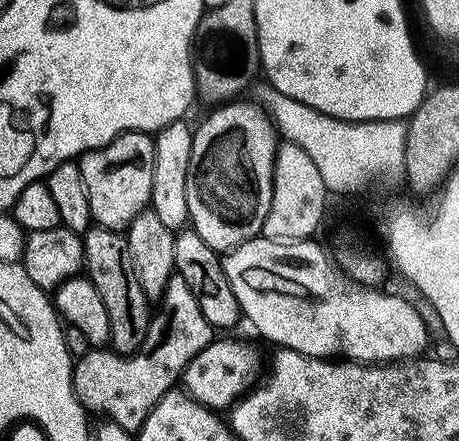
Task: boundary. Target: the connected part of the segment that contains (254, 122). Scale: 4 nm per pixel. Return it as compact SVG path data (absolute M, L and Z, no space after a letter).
M235 99L229 103L219 104L199 125L194 129L194 138L192 139L192 159L188 159L188 215L190 216L189 224L194 225L194 233L210 249L222 249L229 251L235 249L240 243L248 239L259 236L264 227L264 219L268 219L268 207L272 207L272 175L274 174L274 160L276 151L280 144L280 134L274 128L274 122L270 119L270 114L262 108L261 105L253 100Z

